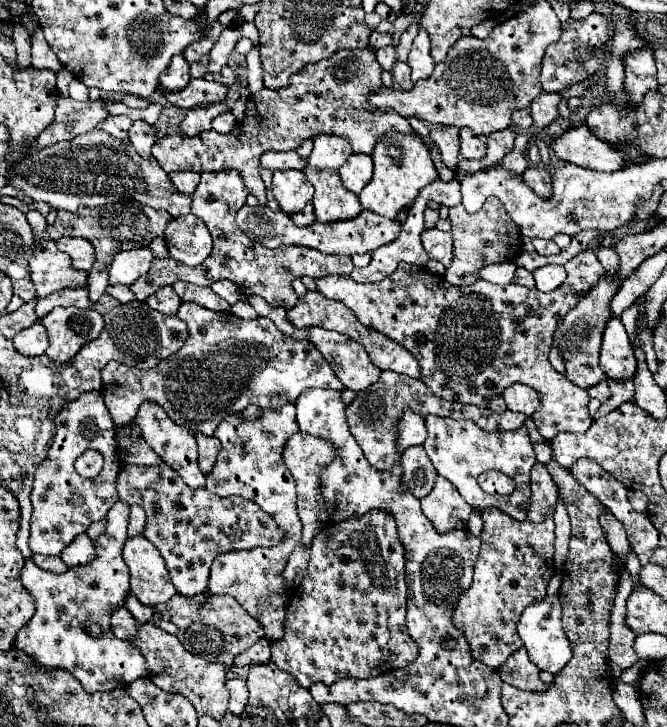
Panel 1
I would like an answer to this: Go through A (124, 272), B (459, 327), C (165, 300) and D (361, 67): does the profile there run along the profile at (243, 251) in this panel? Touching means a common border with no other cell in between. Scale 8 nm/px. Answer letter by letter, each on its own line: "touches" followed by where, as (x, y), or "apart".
A: touches (145, 274)
B: touches (332, 274)
C: touches (156, 290)
D: touches (230, 169)

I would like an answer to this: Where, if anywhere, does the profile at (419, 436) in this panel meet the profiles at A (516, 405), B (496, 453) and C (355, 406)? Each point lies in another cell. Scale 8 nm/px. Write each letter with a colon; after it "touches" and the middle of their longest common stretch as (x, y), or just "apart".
A: apart
B: touches (426, 430)
C: touches (397, 422)

